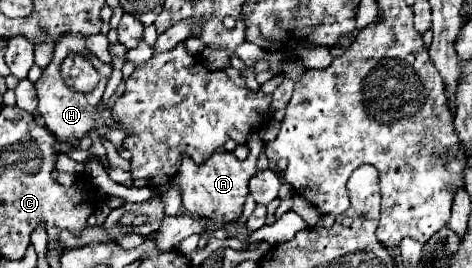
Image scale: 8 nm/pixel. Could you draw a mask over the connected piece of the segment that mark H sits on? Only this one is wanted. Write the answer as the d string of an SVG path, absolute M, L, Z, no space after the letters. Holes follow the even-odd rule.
M61 34L55 42L55 50L53 50L53 60L49 62L49 66L43 70L41 78L35 82L35 88L37 88L37 98L39 98L39 106L37 106L37 112L41 114L41 118L45 120L45 126L51 134L55 134L59 140L75 140L75 138L83 138L89 130L95 130L97 134L105 134L107 132L107 126L103 124L103 118L101 118L101 110L97 114L93 114L95 106L99 104L101 96L103 96L103 90L105 90L105 84L113 72L111 64L105 64L101 62L99 58L95 58L87 48L85 48L85 36L79 36L79 34ZM67 52L79 52L83 56L89 56L91 62L95 62L95 68L99 70L99 76L101 76L101 82L99 82L99 88L95 88L95 92L91 92L89 96L83 96L83 94L77 94L77 92L71 92L63 80L61 80L61 74L59 74L59 66L63 62L63 56L67 56Z

